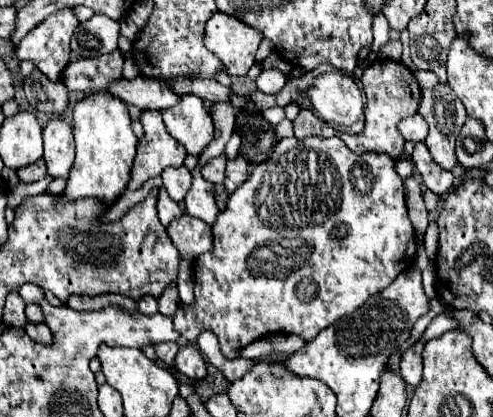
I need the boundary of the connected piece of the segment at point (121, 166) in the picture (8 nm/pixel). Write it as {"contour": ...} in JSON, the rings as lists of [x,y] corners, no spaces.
{"contour":[[[92,93],[76,103],[74,107],[74,139],[76,139],[76,161],[72,165],[64,195],[68,199],[100,199],[104,205],[116,203],[126,191],[138,137],[130,127],[128,107],[112,93]]]}

